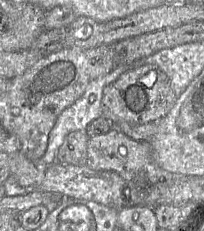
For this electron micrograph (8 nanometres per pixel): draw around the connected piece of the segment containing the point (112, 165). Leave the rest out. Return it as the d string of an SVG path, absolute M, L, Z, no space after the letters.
M112 128L108 133L97 135L93 137L89 137L88 140L88 147L87 147L87 166L90 167L93 170L97 171L114 171L117 172L126 182L126 188L124 190L124 195L127 200L127 204L130 206L149 206L149 207L156 207L158 205L169 205L169 204L158 204L158 199L161 197L161 195L165 192L166 187L168 187L169 183L172 181L172 179L175 177L174 174L171 172L168 172L164 169L162 169L155 161L153 157L153 150L149 142L141 142L136 141L128 137L126 134L124 134L122 131L118 130L117 128Z

